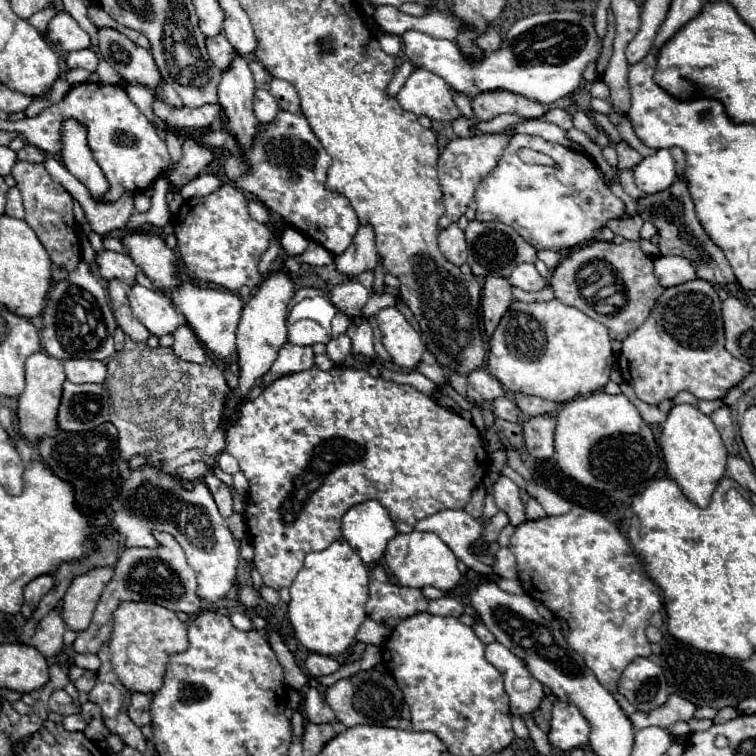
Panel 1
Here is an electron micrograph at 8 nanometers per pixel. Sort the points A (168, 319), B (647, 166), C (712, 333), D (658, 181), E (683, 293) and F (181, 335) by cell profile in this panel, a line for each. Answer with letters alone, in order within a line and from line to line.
A
B D
C E
F

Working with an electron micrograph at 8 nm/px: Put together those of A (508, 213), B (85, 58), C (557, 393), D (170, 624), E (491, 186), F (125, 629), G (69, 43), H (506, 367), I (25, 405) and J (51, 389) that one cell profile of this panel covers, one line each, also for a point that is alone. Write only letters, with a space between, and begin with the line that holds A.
A E
B
C H
D F
G
I J

